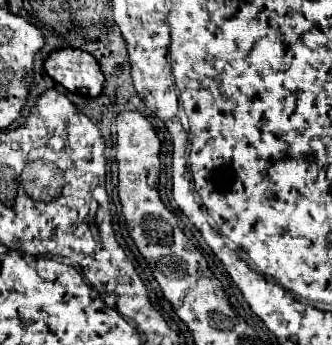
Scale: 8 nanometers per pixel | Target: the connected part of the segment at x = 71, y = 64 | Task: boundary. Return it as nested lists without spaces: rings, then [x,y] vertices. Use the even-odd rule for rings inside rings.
[[[63,49],[51,53],[45,61],[45,71],[51,79],[61,83],[67,91],[87,91],[91,97],[103,93],[105,77],[93,55],[79,49]]]

